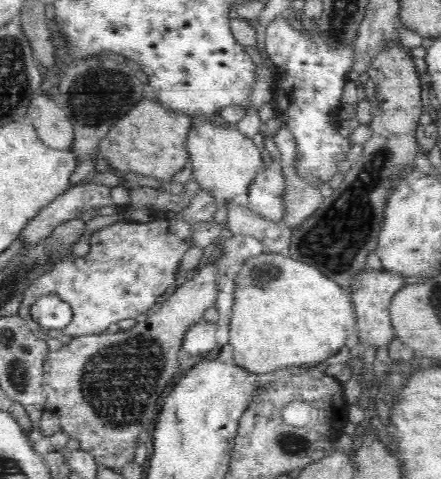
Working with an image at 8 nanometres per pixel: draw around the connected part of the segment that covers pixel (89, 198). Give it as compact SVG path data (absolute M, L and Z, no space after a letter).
M86 184L86 186L70 186L48 203L18 235L16 241L22 240L22 249L31 243L50 236L51 230L68 219L79 217L88 210L98 210L112 204L110 189L105 185Z

